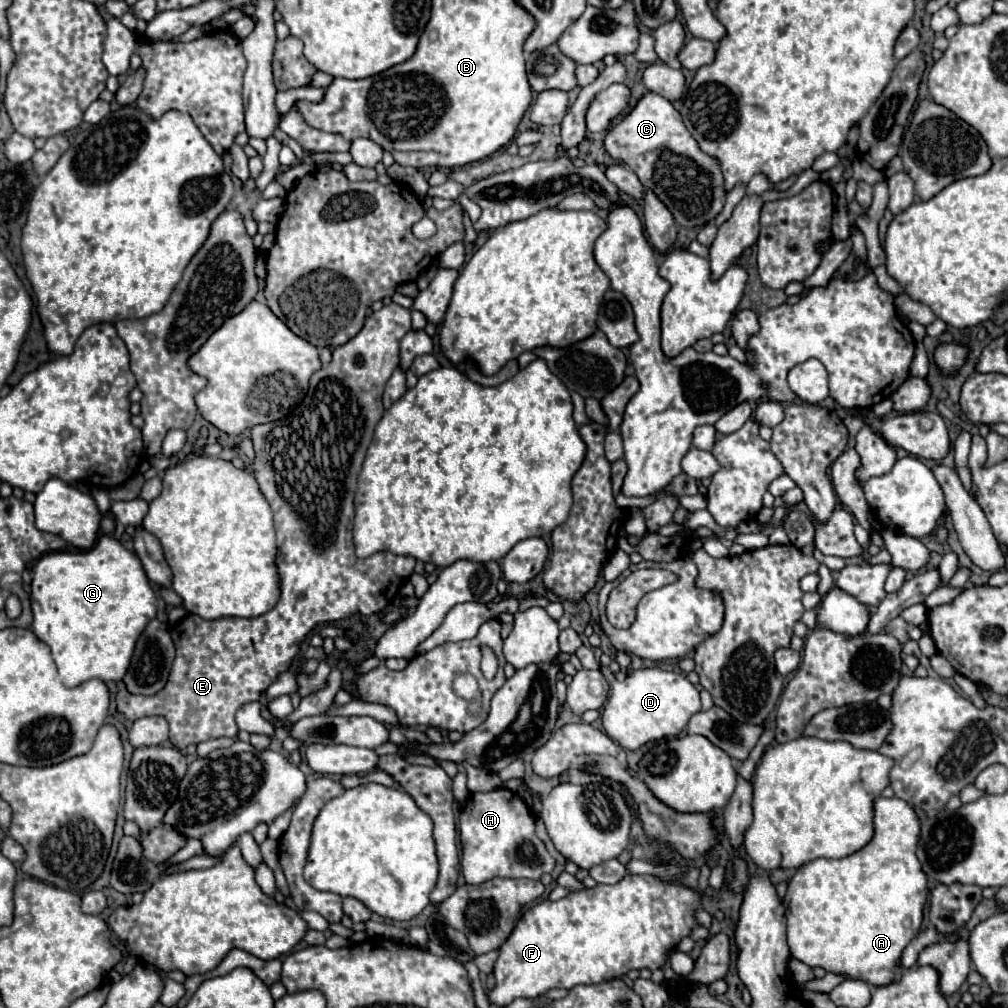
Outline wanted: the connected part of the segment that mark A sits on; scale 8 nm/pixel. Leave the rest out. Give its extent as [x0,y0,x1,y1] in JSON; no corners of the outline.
[784,797,928,987]

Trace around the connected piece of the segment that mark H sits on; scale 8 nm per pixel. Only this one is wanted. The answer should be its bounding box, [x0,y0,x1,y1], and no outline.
[458,789,554,885]

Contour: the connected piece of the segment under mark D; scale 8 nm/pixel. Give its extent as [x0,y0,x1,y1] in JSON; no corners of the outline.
[602,667,702,749]

